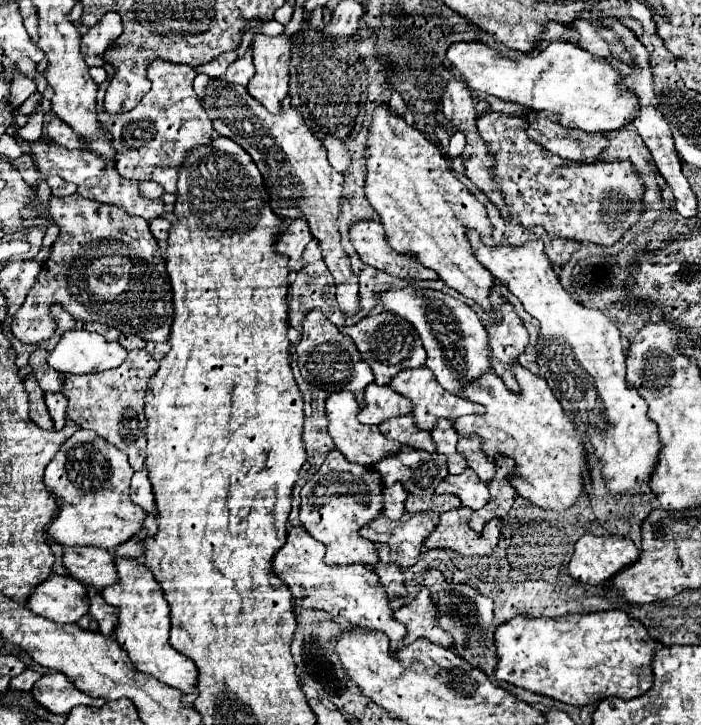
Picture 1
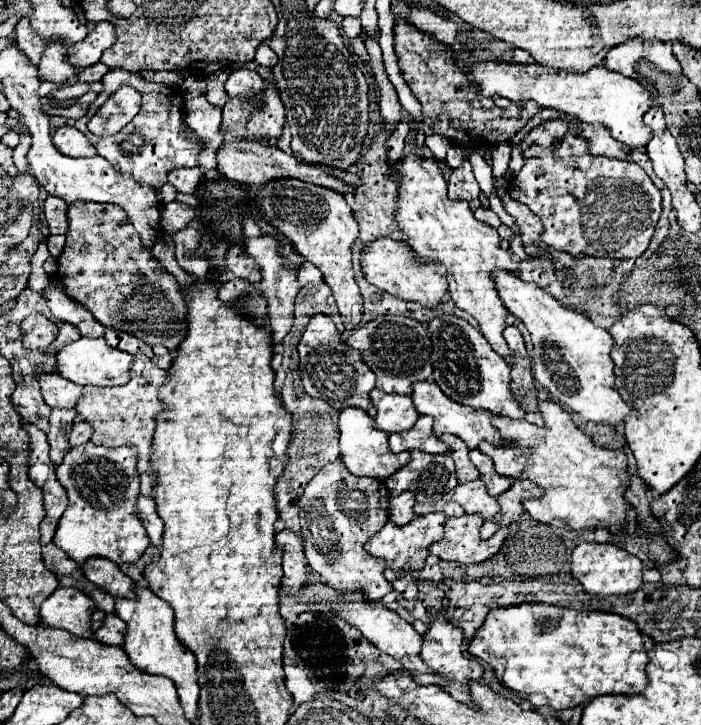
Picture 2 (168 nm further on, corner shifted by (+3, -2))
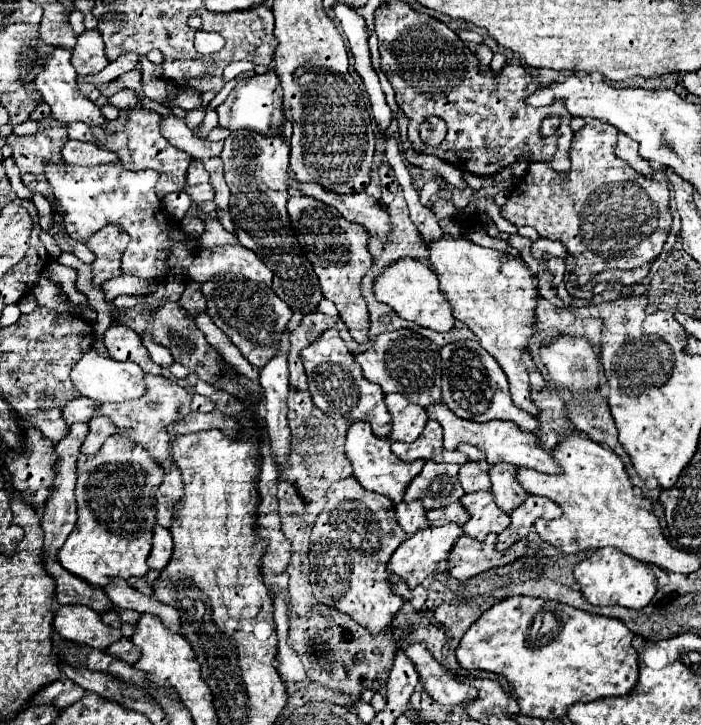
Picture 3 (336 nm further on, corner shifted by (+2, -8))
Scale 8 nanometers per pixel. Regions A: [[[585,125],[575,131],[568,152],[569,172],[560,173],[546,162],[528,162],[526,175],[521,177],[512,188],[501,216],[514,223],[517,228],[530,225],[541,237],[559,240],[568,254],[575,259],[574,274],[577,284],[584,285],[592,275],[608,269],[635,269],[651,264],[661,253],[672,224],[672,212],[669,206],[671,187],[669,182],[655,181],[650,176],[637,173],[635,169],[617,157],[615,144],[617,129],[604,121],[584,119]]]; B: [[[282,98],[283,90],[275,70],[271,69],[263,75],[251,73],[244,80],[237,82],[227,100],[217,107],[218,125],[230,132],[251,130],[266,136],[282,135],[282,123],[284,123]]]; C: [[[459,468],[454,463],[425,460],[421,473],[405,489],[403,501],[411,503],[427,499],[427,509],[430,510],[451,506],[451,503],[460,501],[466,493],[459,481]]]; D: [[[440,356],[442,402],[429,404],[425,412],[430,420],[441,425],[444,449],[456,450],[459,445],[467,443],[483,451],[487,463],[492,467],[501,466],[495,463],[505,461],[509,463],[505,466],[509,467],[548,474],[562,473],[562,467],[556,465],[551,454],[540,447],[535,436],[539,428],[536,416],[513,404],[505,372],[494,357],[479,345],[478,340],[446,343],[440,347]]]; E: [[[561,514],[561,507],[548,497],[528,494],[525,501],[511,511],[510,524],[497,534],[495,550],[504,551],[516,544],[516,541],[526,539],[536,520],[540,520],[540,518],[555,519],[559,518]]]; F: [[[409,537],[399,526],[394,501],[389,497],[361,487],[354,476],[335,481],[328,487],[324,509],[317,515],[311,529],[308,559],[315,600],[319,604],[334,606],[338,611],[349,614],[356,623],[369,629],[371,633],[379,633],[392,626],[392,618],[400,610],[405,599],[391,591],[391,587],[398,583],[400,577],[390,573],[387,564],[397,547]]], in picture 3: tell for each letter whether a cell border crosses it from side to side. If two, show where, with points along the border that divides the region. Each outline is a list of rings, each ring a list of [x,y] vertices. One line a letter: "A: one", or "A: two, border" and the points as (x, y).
A: one
B: one
C: one
D: two, border (442, 403), (463, 418), (477, 422), (493, 418), (510, 420), (534, 435)
E: one
F: one

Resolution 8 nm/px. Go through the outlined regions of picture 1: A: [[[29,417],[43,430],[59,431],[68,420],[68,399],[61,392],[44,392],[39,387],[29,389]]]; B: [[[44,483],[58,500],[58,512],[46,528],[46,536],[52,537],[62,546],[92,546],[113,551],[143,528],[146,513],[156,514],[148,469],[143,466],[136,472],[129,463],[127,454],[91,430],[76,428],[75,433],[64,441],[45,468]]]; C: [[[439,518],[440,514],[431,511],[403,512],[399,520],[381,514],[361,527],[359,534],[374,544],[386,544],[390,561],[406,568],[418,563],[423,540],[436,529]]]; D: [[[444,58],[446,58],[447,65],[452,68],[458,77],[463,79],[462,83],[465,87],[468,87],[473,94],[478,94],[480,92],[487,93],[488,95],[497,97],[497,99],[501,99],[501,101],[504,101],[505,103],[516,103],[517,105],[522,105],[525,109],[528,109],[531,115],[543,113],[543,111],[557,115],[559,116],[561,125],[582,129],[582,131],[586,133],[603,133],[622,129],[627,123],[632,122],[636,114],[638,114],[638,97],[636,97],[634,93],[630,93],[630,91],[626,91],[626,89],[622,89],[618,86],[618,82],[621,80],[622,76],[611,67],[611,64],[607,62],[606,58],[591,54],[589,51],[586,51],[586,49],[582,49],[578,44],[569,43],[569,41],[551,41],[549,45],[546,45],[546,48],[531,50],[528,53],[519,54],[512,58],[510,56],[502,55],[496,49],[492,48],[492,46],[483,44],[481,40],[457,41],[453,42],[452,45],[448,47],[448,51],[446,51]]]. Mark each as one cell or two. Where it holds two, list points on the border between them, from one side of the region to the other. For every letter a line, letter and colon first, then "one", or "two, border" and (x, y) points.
A: two, border (44, 392), (44, 403), (54, 427)
B: two, border (135, 471), (129, 481), (129, 495), (146, 512)
C: one
D: one

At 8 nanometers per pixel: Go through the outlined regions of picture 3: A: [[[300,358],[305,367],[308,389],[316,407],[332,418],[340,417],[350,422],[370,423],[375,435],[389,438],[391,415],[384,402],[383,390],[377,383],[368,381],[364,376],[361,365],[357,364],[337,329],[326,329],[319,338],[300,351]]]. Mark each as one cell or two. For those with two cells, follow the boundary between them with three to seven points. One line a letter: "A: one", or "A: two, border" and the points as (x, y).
A: one

